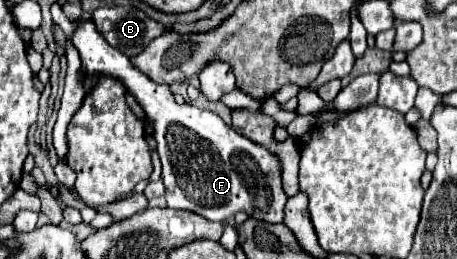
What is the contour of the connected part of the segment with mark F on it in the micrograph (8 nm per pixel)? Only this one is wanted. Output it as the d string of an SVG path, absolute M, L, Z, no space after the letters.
M92 21L78 27L72 43L80 53L82 71L86 75L110 73L120 79L142 105L146 117L154 119L154 139L162 161L164 197L168 207L188 209L218 223L232 221L238 211L244 211L258 221L282 223L288 195L282 189L280 161L274 153L234 131L234 127L226 125L216 113L202 111L192 103L178 105L168 85L154 83L138 71L130 57L122 55L122 51L110 47L106 39L102 39Z

